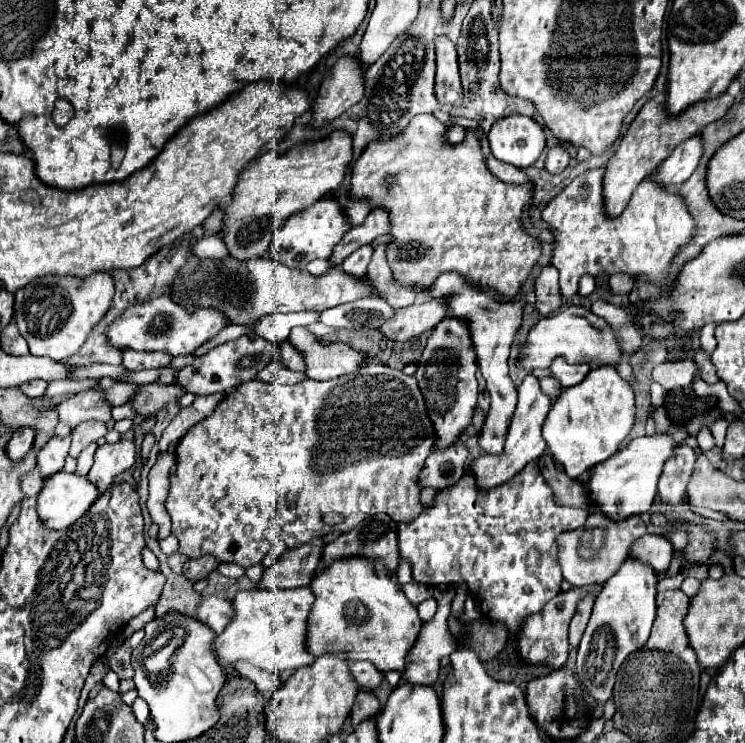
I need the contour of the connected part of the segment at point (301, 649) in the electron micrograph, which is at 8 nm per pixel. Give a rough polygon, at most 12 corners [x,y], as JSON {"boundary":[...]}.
{"boundary":[[248,590],[216,656],[280,674],[310,666],[312,590]]}

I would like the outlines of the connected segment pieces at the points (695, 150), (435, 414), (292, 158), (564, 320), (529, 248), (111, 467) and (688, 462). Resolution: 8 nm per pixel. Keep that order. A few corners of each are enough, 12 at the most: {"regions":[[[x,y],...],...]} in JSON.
{"regions":[[[702,138],[682,142],[654,172],[660,186],[682,184],[696,170]],[[462,320],[432,330],[414,374],[448,448],[472,422],[478,382]],[[348,132],[258,156],[222,204],[236,260],[264,256],[270,234],[338,190]],[[582,306],[544,316],[518,364],[616,364],[608,322]],[[432,114],[354,160],[394,280],[510,300],[540,258],[532,186]],[[134,440],[104,444],[88,480],[106,492],[136,464]],[[680,446],[666,460],[658,496],[684,504],[694,452]]]}

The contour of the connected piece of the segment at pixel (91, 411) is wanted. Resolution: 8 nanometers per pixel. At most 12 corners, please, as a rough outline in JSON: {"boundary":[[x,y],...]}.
{"boundary":[[100,388],[84,390],[56,406],[72,428],[86,420],[108,422],[110,404]]}

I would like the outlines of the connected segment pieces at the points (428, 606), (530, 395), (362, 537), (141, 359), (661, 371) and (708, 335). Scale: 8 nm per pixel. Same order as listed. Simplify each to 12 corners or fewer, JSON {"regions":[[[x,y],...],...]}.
{"regions":[[[428,598],[418,604],[418,614],[424,622],[436,614],[436,600]],[[524,378],[504,452],[466,464],[480,488],[542,456],[550,398]],[[368,518],[324,546],[322,568],[338,558],[400,562],[398,522]],[[122,352],[126,370],[164,368],[172,356],[166,352]],[[692,360],[664,362],[652,378],[666,390],[686,388],[696,376]],[[714,326],[700,330],[700,348],[710,356],[716,348]]]}

